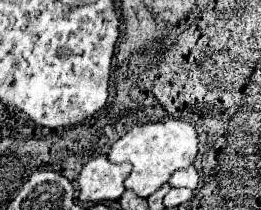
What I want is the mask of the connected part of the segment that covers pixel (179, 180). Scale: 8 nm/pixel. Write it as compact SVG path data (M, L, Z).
M189 166L189 168L183 168L183 170L177 170L171 180L171 184L187 184L187 188L197 188L199 184L199 174L195 170L195 166Z

